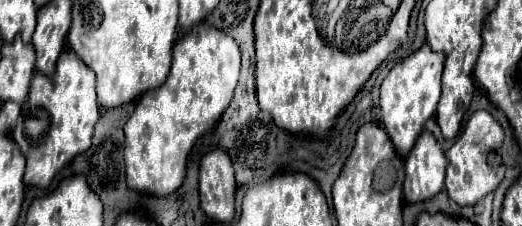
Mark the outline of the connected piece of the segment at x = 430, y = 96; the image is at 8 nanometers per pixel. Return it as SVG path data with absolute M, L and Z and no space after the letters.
M423 44L417 52L397 64L381 84L381 126L389 134L395 150L405 158L415 146L415 140L423 132L425 122L435 114L441 96L441 74L443 74L443 54L431 50Z

